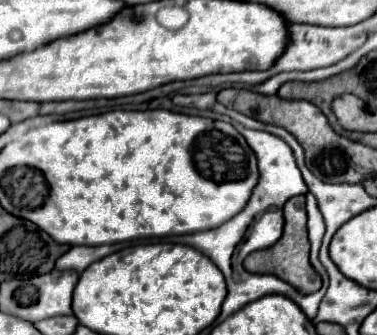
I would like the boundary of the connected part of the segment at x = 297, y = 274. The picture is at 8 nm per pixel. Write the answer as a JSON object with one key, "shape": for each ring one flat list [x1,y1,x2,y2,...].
{"shape":[[293,196,285,202,283,208,285,214,285,230,283,236,279,238,279,242,275,242,271,248,265,250,257,250,251,252,243,266,249,272,257,272,257,274,275,274,281,280,293,284,297,290,303,290,303,294,315,292,321,288,321,276,315,272,315,268,309,262,309,238,307,238,307,210,305,210,305,196]]}

